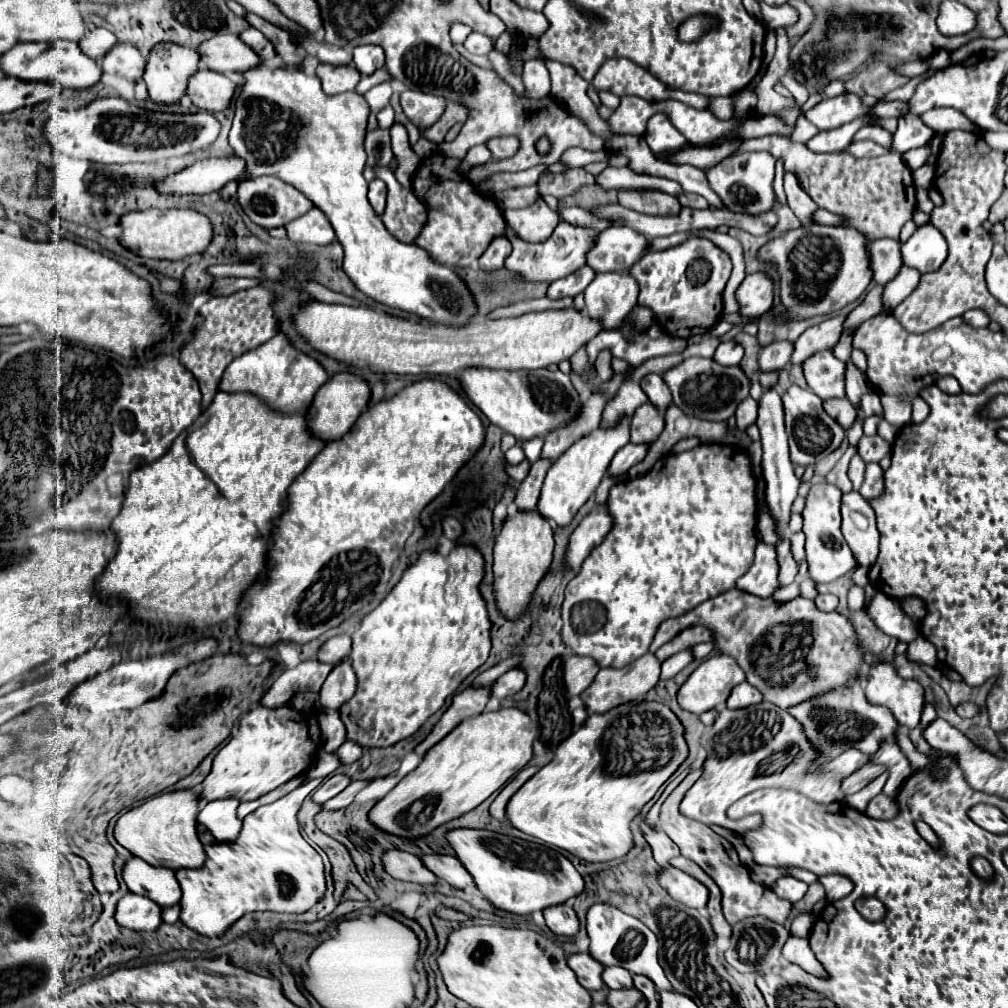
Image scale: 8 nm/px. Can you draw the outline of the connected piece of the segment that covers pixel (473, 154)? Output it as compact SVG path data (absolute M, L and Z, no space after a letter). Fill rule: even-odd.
M479 144L479 146L473 146L473 148L467 152L465 162L467 162L469 166L479 166L479 164L485 164L489 158L491 158L491 152L487 150L487 146L485 146L485 144Z

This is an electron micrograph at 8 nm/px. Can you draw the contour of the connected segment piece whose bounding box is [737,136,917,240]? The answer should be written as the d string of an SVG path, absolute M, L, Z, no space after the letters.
M763 136L763 138L753 138L753 140L743 140L743 144L741 144L741 148L737 150L737 152L741 152L741 150L765 150L765 152L771 152L775 158L783 158L785 160L785 170L789 170L789 172L793 172L795 176L797 176L797 180L799 180L799 184L801 184L801 188L813 198L813 202L819 206L819 208L825 208L825 210L829 210L829 212L833 212L833 214L837 214L837 216L841 216L841 218L845 218L845 222L843 222L843 226L847 226L847 228L855 228L855 230L859 230L867 240L875 240L875 238L893 238L893 240L899 240L899 230L901 230L901 226L907 222L907 220L911 220L911 216L913 216L913 212L915 212L915 208L917 208L917 198L915 198L915 186L913 186L913 176L911 176L911 170L909 170L909 166L903 162L903 158L899 156L899 154L885 154L885 156L879 156L879 158L863 158L863 160L857 160L857 158L851 158L847 152L833 152L833 154L817 154L817 152L811 152L811 150L807 150L805 148L805 144L793 144L793 142L789 142L789 138L771 138L771 136Z

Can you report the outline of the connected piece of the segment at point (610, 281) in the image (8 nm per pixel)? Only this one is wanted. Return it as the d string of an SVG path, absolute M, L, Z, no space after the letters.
M629 272L597 274L585 290L587 312L601 318L603 328L615 328L637 304L639 284Z

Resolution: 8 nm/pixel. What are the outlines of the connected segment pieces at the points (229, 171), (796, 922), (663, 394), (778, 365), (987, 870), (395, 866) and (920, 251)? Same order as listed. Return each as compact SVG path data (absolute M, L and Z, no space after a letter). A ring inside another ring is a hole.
M237 156L207 158L195 162L179 174L167 176L157 182L157 188L165 194L207 194L221 190L233 178L243 178L243 172L245 162Z
M807 912L807 914L799 914L793 918L793 924L791 924L791 934L795 936L809 936L811 934L811 928L815 924L815 914L813 912Z
M647 374L641 380L641 388L647 394L649 402L663 414L671 404L671 392L667 390L667 384L663 382L663 378L659 374Z
M773 342L769 346L763 346L759 350L757 362L759 362L759 370L783 370L789 364L793 352L793 344L791 342Z
M981 856L974 857L971 860L971 870L979 876L979 878L989 878L989 880L993 880L993 866L991 866L991 862L987 862L987 859Z
M385 850L383 852L383 866L387 870L389 876L393 876L395 880L403 880L403 882L413 882L413 884L435 884L437 876L433 872L429 872L423 862L405 850Z
M919 226L901 246L901 258L905 266L917 268L921 274L935 272L947 258L947 242L935 226Z

